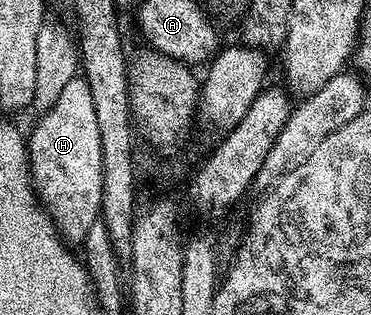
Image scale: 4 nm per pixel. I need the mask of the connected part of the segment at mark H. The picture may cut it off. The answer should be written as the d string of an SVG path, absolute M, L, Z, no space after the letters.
M77 77L73 81L69 81L69 85L65 85L65 89L57 97L57 101L53 101L53 105L48 111L42 112L38 116L39 120L35 123L31 135L27 139L27 158L29 160L29 170L31 172L31 183L35 186L35 193L39 197L40 203L43 204L44 211L48 211L51 219L55 223L55 230L68 244L82 245L85 237L89 233L89 229L93 229L95 223L101 219L101 197L103 196L103 166L101 165L101 129L97 129L97 109L93 109L93 93L89 89L86 79Z

